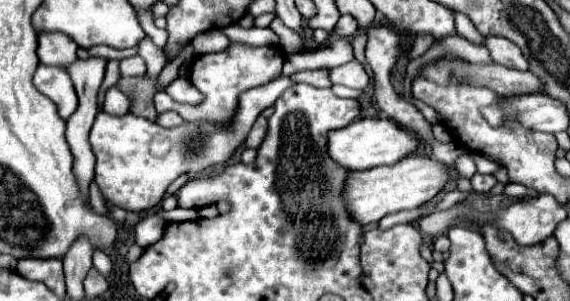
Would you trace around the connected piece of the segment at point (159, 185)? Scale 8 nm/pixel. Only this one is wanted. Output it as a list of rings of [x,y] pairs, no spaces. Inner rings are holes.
[[[282,76],[270,84],[252,88],[240,96],[238,112],[228,128],[212,128],[206,124],[186,122],[180,128],[162,128],[156,122],[134,116],[112,116],[98,112],[90,130],[90,144],[96,156],[96,184],[108,202],[132,212],[144,212],[154,208],[166,194],[166,188],[184,172],[200,172],[212,164],[224,164],[232,152],[244,142],[250,126],[256,122],[260,112],[292,88],[296,82],[290,76]],[[156,142],[156,150],[152,148]]]

